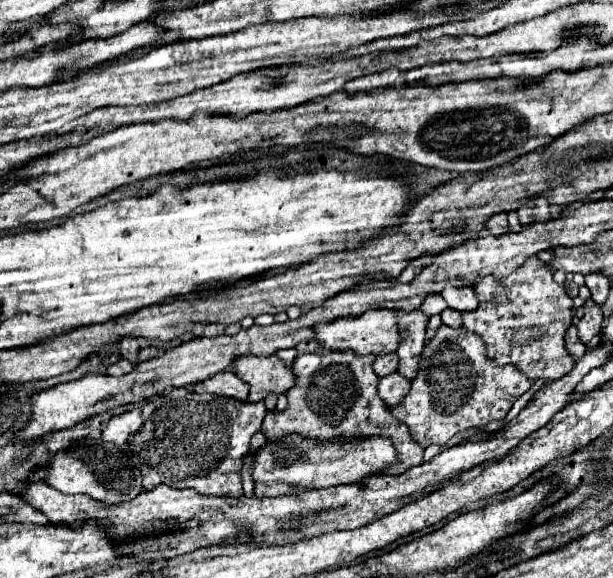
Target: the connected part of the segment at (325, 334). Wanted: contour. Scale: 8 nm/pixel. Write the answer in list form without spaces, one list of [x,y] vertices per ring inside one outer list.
[[[374,309],[366,311],[366,315],[358,315],[358,319],[334,319],[334,323],[320,323],[314,327],[316,341],[324,349],[350,349],[358,355],[380,355],[388,351],[396,351],[400,343],[400,333],[396,325],[396,315],[390,309]]]

